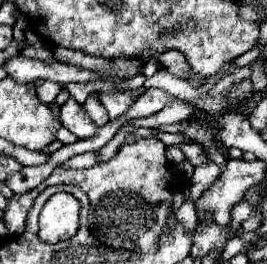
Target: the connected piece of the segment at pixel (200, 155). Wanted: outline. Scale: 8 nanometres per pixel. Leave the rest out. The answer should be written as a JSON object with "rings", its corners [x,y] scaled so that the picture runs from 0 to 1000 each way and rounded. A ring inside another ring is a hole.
{"rings":[[[670,542],[663,557],[685,572],[693,602],[700,602],[700,610],[715,610],[727,633],[775,617],[779,610],[772,583],[760,580],[760,557],[753,549],[738,549],[738,542]]]}

